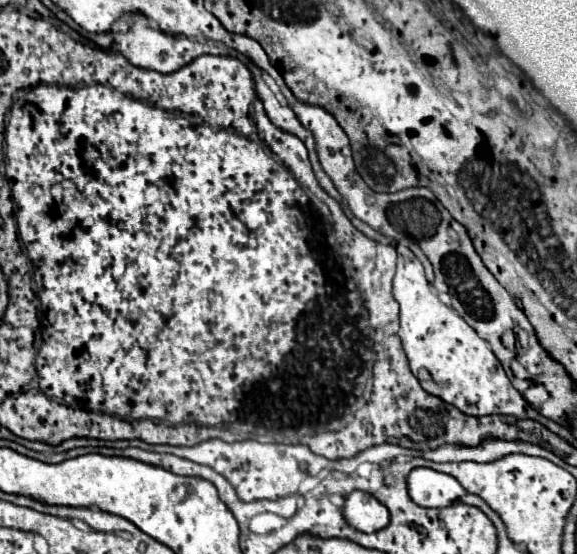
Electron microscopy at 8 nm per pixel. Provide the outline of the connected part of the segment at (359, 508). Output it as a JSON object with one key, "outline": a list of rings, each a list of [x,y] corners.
{"outline":[[[353,491],[347,495],[343,517],[351,527],[363,533],[375,533],[389,525],[389,509],[363,491]]]}

